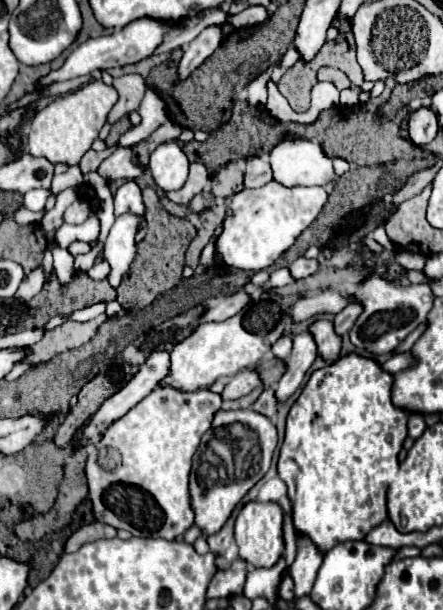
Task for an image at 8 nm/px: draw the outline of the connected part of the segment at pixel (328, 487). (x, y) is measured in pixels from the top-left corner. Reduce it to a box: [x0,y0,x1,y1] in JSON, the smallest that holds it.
[278,352,408,552]

